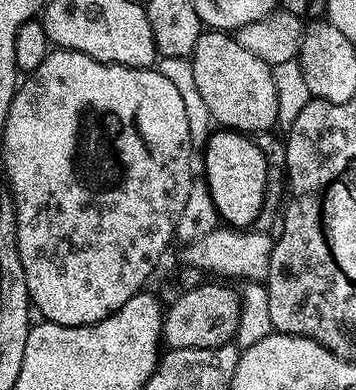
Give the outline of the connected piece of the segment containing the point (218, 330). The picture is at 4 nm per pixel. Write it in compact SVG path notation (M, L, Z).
M203 283L179 296L172 306L167 306L164 315L162 341L168 349L216 349L235 338L240 313L240 294L235 288Z

